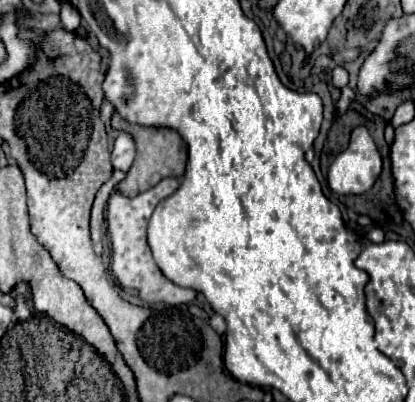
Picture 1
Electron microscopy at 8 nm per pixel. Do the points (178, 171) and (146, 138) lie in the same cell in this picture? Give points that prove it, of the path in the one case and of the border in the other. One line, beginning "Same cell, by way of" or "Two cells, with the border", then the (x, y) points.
Same cell, by way of (160, 157)

